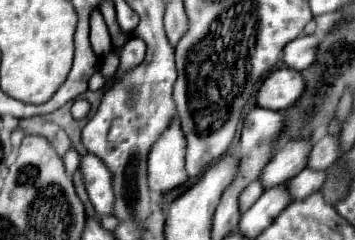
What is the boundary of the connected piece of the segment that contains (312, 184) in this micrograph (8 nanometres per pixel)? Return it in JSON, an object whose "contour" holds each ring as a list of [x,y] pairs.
{"contour":[[[304,168],[298,176],[294,176],[288,184],[288,194],[290,194],[290,202],[296,202],[300,198],[306,198],[310,194],[314,194],[322,182],[326,178],[326,172],[314,172]]]}

